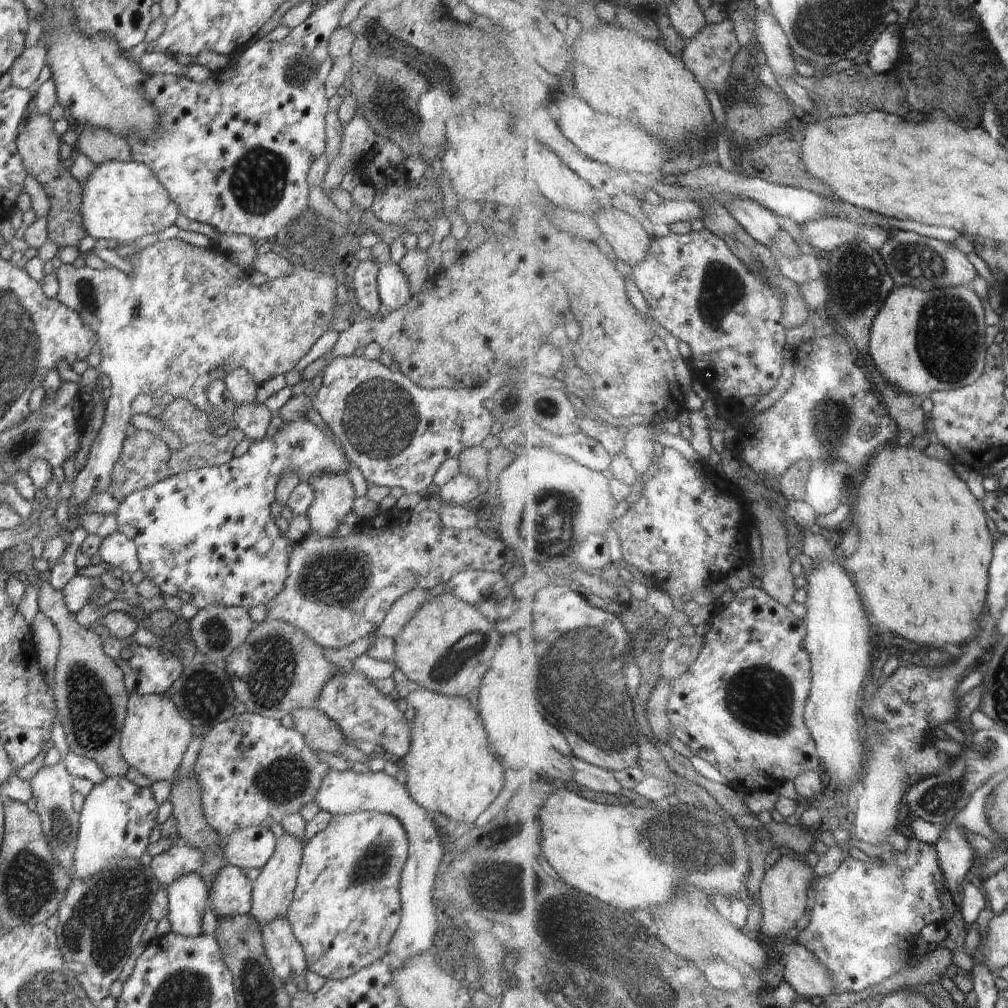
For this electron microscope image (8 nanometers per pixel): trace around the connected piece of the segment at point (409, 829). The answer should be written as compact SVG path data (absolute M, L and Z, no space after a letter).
M339 763L334 765L322 779L320 789L314 796L314 802L321 810L326 810L333 816L378 811L391 814L400 820L406 831L410 848L408 860L401 874L401 919L389 942L386 960L391 968L400 968L402 962L406 962L426 950L433 950L438 927L446 918L436 910L434 894L432 894L436 874L438 874L445 850L444 844L440 843L441 830L429 818L429 812L416 804L405 785L384 771L354 772L342 767Z

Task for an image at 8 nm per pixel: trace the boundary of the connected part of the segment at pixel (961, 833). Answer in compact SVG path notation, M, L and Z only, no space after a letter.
M950 825L937 844L941 868L952 893L962 888L968 872L974 870L974 848L966 838L967 833L965 827Z

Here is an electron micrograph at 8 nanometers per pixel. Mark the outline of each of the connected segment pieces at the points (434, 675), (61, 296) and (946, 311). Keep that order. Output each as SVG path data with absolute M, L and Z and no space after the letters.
M454 595L432 596L408 620L394 638L394 663L416 684L438 694L469 698L472 690L482 684L486 672L500 646L499 632L478 609Z
M161 239L153 245L144 246L138 254L132 254L132 260L130 260L132 270L134 274L125 274L124 272L116 269L116 267L109 267L106 270L92 269L91 267L74 268L74 265L62 264L55 270L56 278L59 282L59 291L57 293L57 299L68 308L78 312L80 318L96 332L98 336L98 346L100 346L101 361L98 365L98 370L102 376L106 378L106 384L109 386L110 396L108 397L107 404L104 407L104 422L102 427L92 443L89 450L88 459L85 462L85 466L75 477L74 488L72 495L69 498L68 504L70 506L70 514L75 515L83 511L83 507L86 506L88 498L94 496L94 494L106 492L110 488L110 476L112 476L112 468L114 468L114 462L118 460L120 456L120 450L122 450L122 444L124 438L126 438L126 429L130 424L130 419L133 418L131 411L132 402L138 394L154 395L160 391L162 394L172 394L175 399L182 399L190 404L193 404L202 410L202 412L208 412L210 415L216 411L215 407L208 402L206 398L206 386L210 386L212 382L218 380L218 378L224 378L226 374L230 374L230 371L236 370L236 368L244 368L248 370L253 376L256 384L262 385L268 380L272 380L276 376L280 376L294 370L294 366L299 360L302 360L310 348L314 346L314 343L322 334L328 332L330 322L336 314L334 306L336 306L336 288L339 285L335 275L324 274L315 268L305 267L305 263L294 263L294 272L286 278L277 278L274 280L268 279L264 284L260 286L252 286L247 281L247 275L249 271L242 269L237 264L234 264L225 253L222 253L218 247L196 247L192 244L186 243L180 239Z
M913 286L895 287L886 306L873 326L868 360L874 362L890 383L897 385L910 398L926 398L932 392L951 391L976 384L987 369L985 298L978 296L972 286L950 286L934 290L920 290Z

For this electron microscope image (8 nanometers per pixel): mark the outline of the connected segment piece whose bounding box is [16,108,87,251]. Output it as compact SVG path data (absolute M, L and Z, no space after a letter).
M36 108L32 110L26 124L20 128L16 138L18 154L24 163L28 174L32 174L38 181L38 184L44 189L50 200L50 212L47 216L47 235L59 251L65 246L84 248L86 243L86 231L82 226L82 213L80 204L82 202L82 185L66 170L62 165L60 155L58 155L61 146L59 135L54 132L54 122L48 114L38 112Z

